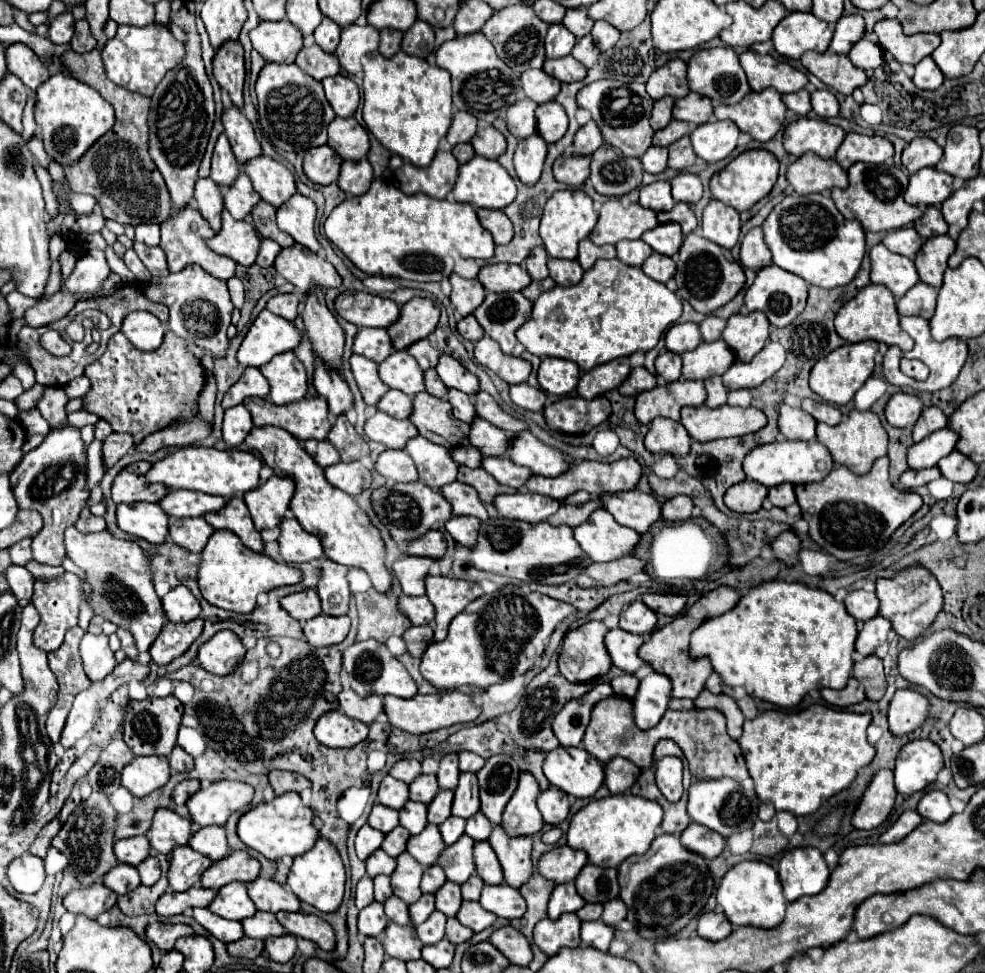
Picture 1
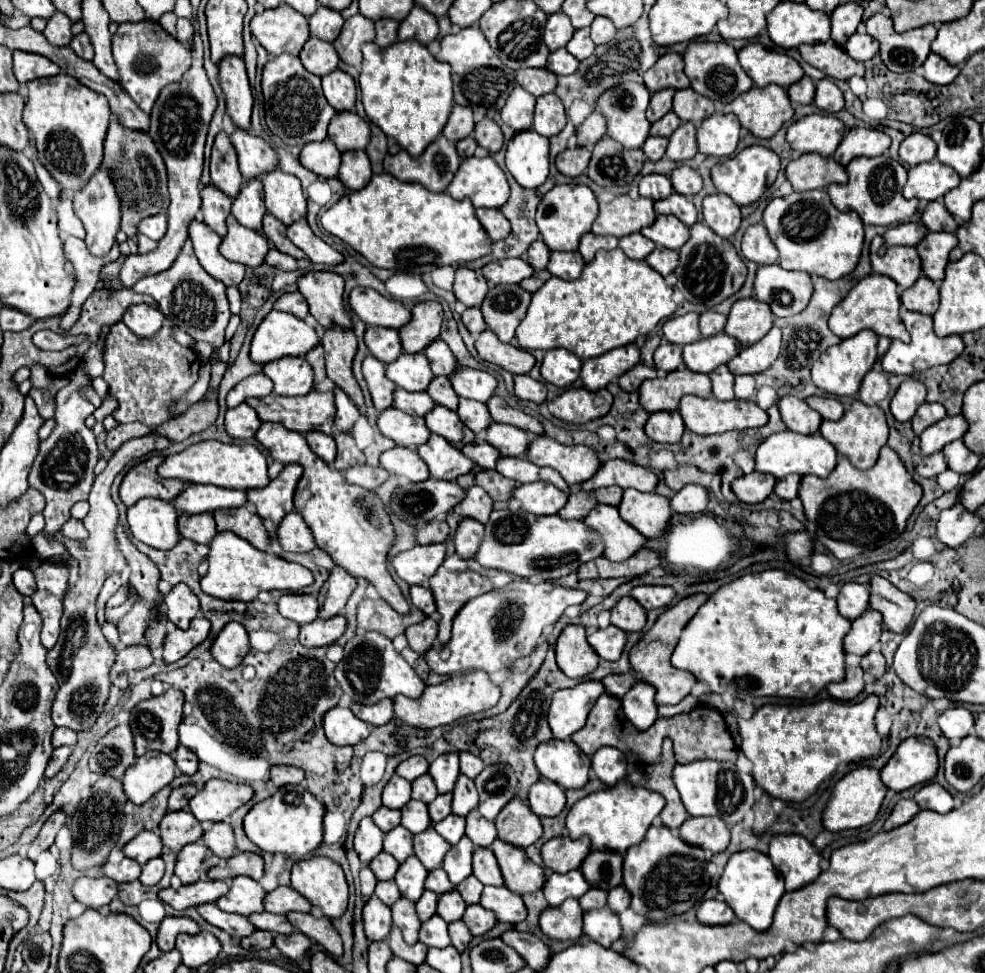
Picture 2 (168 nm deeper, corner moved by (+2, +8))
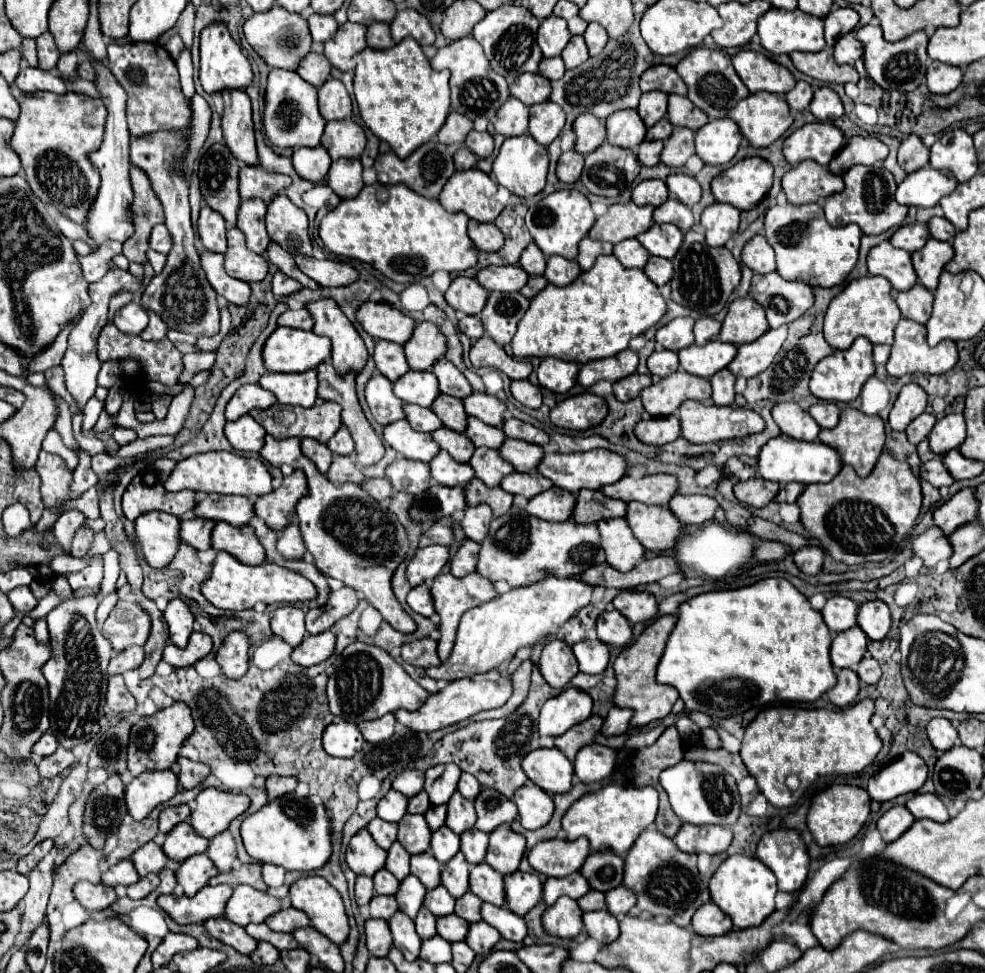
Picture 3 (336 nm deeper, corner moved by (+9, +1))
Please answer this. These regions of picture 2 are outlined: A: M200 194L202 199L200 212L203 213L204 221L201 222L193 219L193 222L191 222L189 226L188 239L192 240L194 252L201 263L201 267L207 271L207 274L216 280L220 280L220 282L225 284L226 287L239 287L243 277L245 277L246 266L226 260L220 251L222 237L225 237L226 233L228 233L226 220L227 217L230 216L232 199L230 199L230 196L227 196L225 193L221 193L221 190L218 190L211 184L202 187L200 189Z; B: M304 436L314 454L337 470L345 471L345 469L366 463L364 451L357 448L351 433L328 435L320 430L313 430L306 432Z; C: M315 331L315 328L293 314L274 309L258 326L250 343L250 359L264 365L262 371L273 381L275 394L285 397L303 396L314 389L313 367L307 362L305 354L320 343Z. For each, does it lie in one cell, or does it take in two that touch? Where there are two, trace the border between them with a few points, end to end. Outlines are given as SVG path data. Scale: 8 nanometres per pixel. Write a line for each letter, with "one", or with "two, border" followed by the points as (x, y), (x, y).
A: two, border (203, 223), (206, 223), (221, 237)
B: two, border (333, 434), (335, 456), (332, 465)
C: two, border (304, 357), (302, 355), (286, 356), (264, 365)

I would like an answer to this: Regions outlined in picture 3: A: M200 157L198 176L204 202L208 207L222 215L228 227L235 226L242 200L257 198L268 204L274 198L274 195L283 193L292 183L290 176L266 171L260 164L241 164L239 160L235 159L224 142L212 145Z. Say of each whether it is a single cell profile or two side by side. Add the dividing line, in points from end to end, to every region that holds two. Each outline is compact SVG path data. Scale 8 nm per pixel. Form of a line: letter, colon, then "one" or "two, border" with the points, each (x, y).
A: two, border (240, 163), (238, 165), (238, 194), (242, 199)

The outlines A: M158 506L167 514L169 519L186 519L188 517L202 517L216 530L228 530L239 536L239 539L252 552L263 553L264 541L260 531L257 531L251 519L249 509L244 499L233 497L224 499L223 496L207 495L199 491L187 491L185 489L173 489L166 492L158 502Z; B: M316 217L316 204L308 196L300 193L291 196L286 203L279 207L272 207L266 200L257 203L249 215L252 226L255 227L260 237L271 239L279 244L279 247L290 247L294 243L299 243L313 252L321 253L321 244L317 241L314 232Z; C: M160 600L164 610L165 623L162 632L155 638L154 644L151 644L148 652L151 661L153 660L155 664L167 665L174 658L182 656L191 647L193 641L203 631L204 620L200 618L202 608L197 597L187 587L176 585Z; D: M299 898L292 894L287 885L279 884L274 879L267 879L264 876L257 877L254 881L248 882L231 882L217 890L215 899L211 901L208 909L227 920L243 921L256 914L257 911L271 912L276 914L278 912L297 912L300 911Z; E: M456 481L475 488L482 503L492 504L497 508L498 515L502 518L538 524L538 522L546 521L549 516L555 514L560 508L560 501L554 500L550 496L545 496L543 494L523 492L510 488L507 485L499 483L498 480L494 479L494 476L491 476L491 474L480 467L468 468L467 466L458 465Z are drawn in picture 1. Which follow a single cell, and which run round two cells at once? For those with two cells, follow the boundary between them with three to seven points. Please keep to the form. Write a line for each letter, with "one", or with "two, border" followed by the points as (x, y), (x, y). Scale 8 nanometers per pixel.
A: two, border (228, 499), (223, 507), (216, 511), (209, 511), (202, 517)
B: two, border (276, 207), (275, 223), (296, 242)
C: two, border (199, 617), (197, 616), (185, 622), (165, 621)
D: two, border (246, 885), (246, 893), (258, 910)
E: two, border (516, 491), (513, 493), (499, 493), (492, 500), (492, 503)

